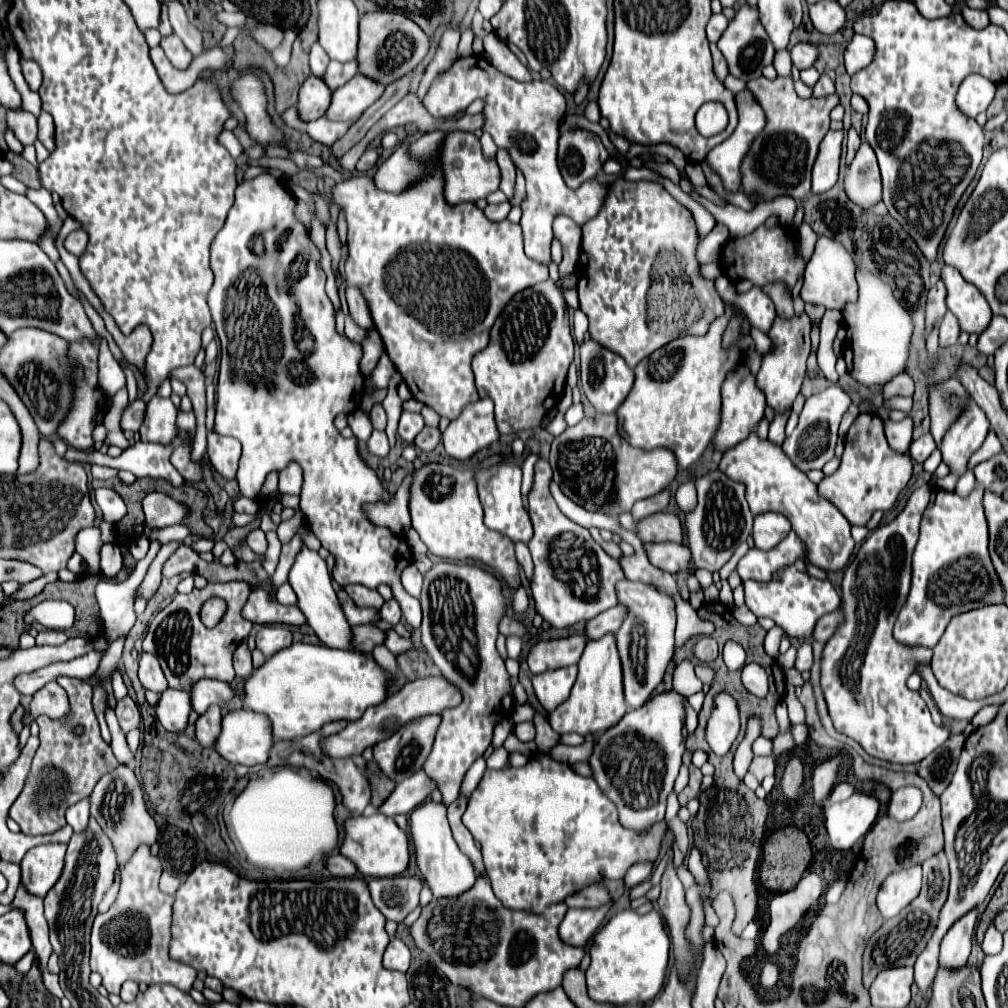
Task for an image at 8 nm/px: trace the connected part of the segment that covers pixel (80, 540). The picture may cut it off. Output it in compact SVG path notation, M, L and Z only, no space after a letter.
M84 528L76 536L76 552L86 560L88 568L98 572L100 570L100 528Z

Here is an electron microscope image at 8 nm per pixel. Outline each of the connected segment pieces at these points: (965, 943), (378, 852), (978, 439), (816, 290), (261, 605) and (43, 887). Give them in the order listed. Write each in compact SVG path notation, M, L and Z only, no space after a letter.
M972 908L962 918L958 918L952 928L942 938L940 946L940 966L960 968L968 962L972 940L978 924L978 908Z
M374 812L372 816L352 816L346 820L346 838L340 846L340 852L350 858L356 866L358 866L358 872L366 878L388 878L388 876L400 876L408 864L410 864L410 840L406 836L406 832L394 822L394 818L388 818L380 812Z
M970 402L964 414L950 426L940 446L942 460L948 464L952 474L962 476L968 470L968 460L982 446L988 430L990 422L986 414Z
M826 236L818 238L816 250L806 266L806 278L804 278L804 286L800 290L800 296L804 302L822 306L826 310L838 310L838 312L842 312L848 302L858 298L856 266L840 242L834 242L832 238L826 238Z
M252 588L250 598L244 606L244 618L258 624L290 624L300 626L306 622L304 614L298 606L280 606L278 602L270 602L268 592L262 588Z
M42 844L26 852L20 868L22 868L22 882L28 890L40 898L48 894L48 890L58 882L64 868L64 854L66 844Z

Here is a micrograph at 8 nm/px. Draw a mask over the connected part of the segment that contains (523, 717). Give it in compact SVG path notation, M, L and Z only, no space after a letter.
M528 704L516 706L514 712L512 712L512 718L514 718L514 722L526 722L526 720L532 720L532 718L534 718L534 708L528 706Z

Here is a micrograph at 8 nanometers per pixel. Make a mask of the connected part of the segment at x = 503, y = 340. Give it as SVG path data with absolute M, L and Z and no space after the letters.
M552 280L534 284L520 294L516 294L508 304L506 310L498 316L492 326L488 346L474 356L472 370L476 378L476 388L480 398L490 398L496 406L496 424L502 434L518 434L522 430L530 430L540 426L542 418L550 412L548 400L556 404L562 398L566 386L566 372L574 358L574 340L570 334L570 320L568 320L568 304L564 298L564 288L556 286Z

